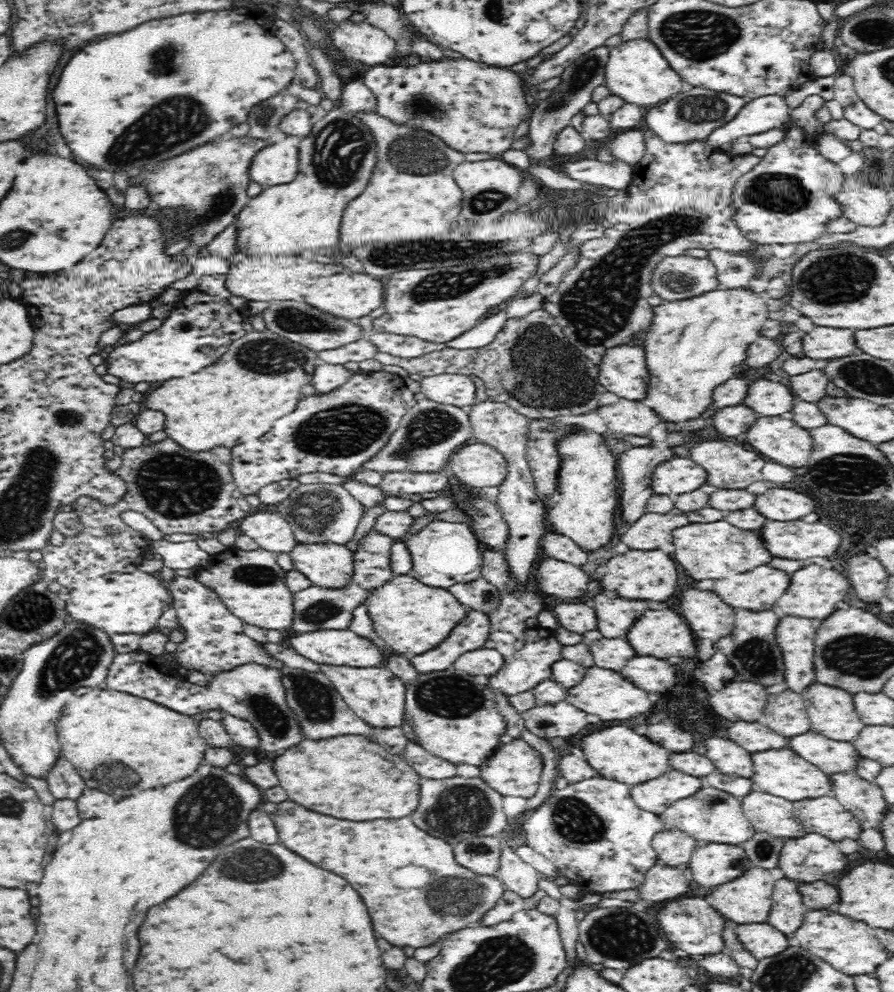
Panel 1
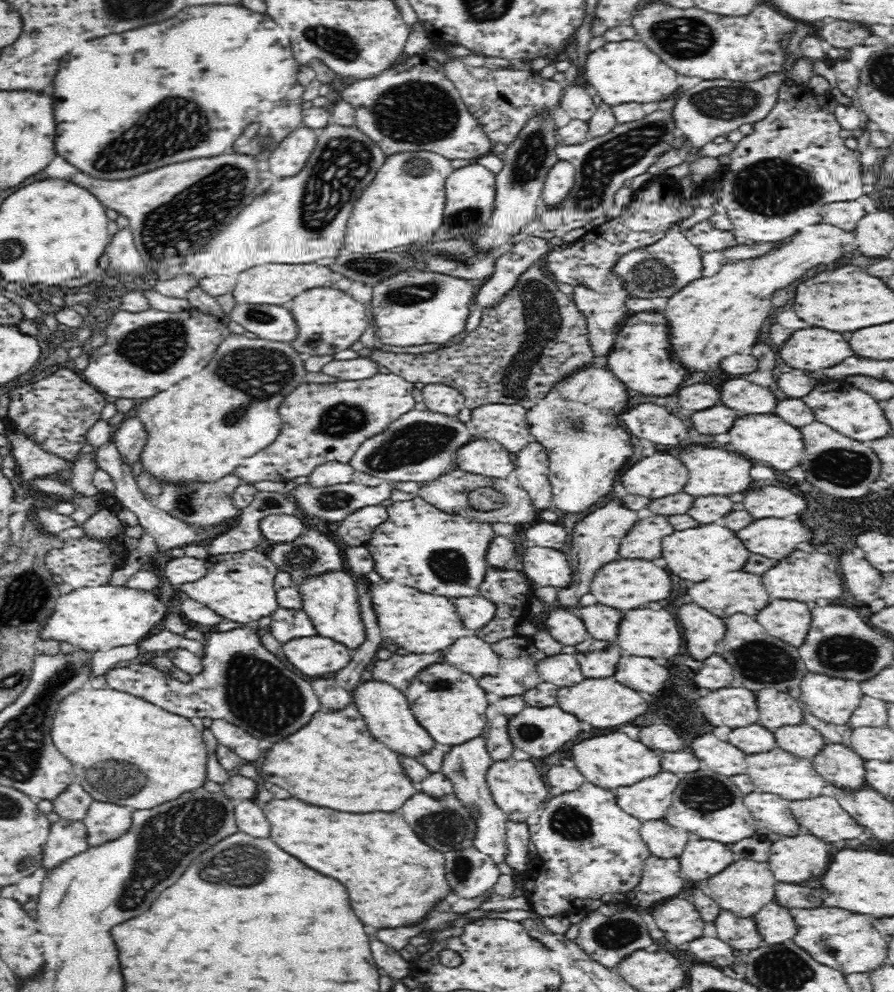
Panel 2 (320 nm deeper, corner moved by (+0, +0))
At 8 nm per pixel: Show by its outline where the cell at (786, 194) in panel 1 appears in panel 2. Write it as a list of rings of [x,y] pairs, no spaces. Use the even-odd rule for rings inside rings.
[[[789,81],[781,85],[778,94],[778,102],[770,114],[753,123],[753,132],[744,136],[729,153],[730,170],[724,174],[718,205],[726,210],[733,224],[731,232],[739,244],[786,241],[806,226],[823,222],[821,205],[850,202],[864,194],[860,163],[841,137],[841,124],[835,117],[838,103],[833,95],[818,96],[805,85]]]

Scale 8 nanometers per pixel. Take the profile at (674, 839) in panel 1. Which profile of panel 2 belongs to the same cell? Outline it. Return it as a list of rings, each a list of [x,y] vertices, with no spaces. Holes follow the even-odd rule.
[[[664,819],[642,821],[640,834],[651,856],[662,859],[678,859],[693,837],[686,830],[666,824]]]

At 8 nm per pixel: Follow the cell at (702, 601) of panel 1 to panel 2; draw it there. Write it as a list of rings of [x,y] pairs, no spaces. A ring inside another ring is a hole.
[[[682,604],[678,608],[678,620],[684,632],[686,648],[692,658],[704,660],[714,654],[716,644],[726,634],[726,624],[722,618],[710,614],[698,604]]]

